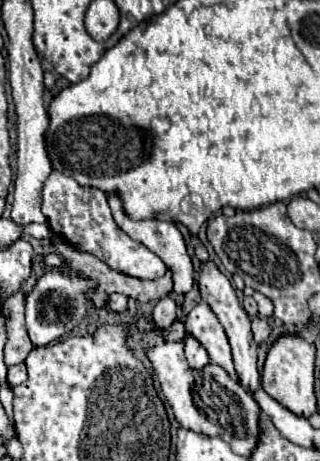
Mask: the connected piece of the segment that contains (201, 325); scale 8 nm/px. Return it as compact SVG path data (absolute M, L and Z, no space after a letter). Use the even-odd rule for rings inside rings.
M198 303L186 317L186 331L192 333L202 347L208 351L210 361L218 363L224 367L232 379L236 379L236 371L232 365L232 355L230 355L230 343L226 339L224 327L220 325L218 317L210 309L208 303Z

